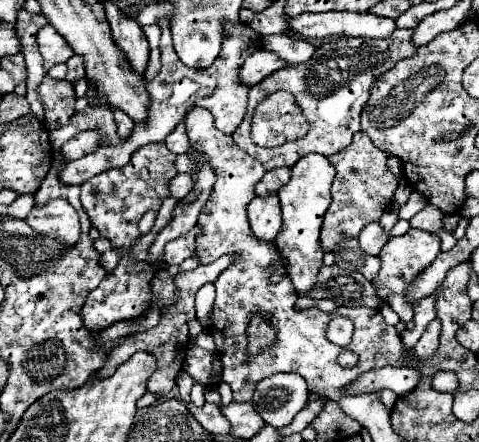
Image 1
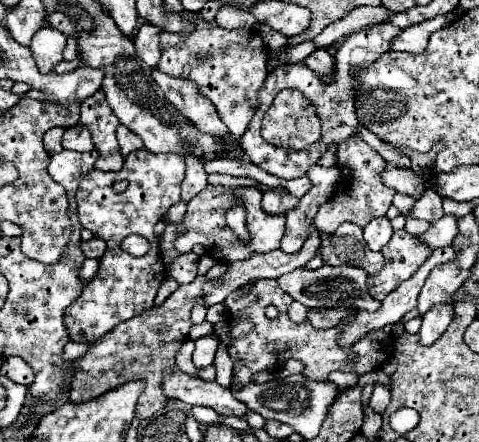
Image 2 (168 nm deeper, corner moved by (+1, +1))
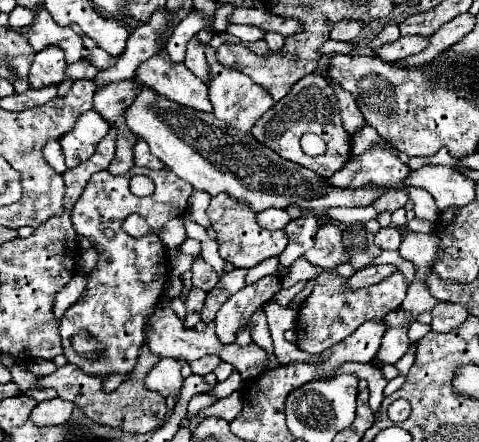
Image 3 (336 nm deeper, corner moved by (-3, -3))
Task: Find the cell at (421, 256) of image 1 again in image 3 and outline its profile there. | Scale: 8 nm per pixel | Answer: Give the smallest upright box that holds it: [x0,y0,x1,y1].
[296,270,408,354]

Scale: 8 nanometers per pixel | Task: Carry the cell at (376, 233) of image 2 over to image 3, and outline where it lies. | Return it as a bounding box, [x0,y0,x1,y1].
[374,226,400,250]

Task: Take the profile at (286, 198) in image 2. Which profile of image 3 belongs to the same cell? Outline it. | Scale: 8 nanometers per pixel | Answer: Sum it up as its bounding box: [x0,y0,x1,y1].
[256,208,290,230]

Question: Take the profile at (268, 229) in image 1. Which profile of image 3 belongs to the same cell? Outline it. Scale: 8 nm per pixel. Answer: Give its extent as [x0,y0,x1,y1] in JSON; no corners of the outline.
[206,194,288,268]

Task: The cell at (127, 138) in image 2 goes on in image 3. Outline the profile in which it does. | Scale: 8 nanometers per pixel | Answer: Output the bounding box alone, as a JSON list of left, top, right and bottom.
[134,140,164,170]

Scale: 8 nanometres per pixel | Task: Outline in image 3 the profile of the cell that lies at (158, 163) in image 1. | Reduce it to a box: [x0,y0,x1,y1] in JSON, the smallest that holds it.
[60,166,194,376]

